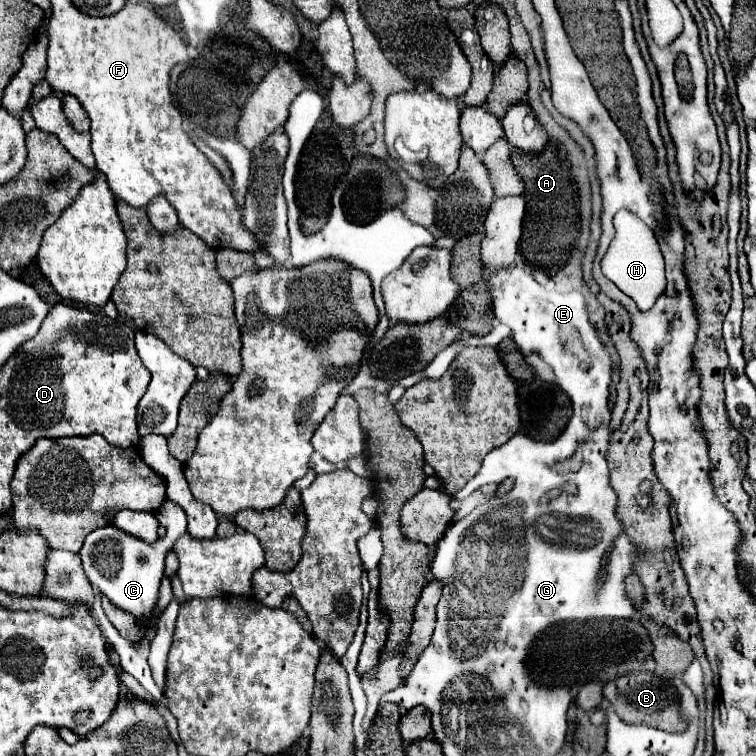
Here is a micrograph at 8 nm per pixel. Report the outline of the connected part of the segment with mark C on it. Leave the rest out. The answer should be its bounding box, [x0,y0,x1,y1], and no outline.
[80,505,186,627]

